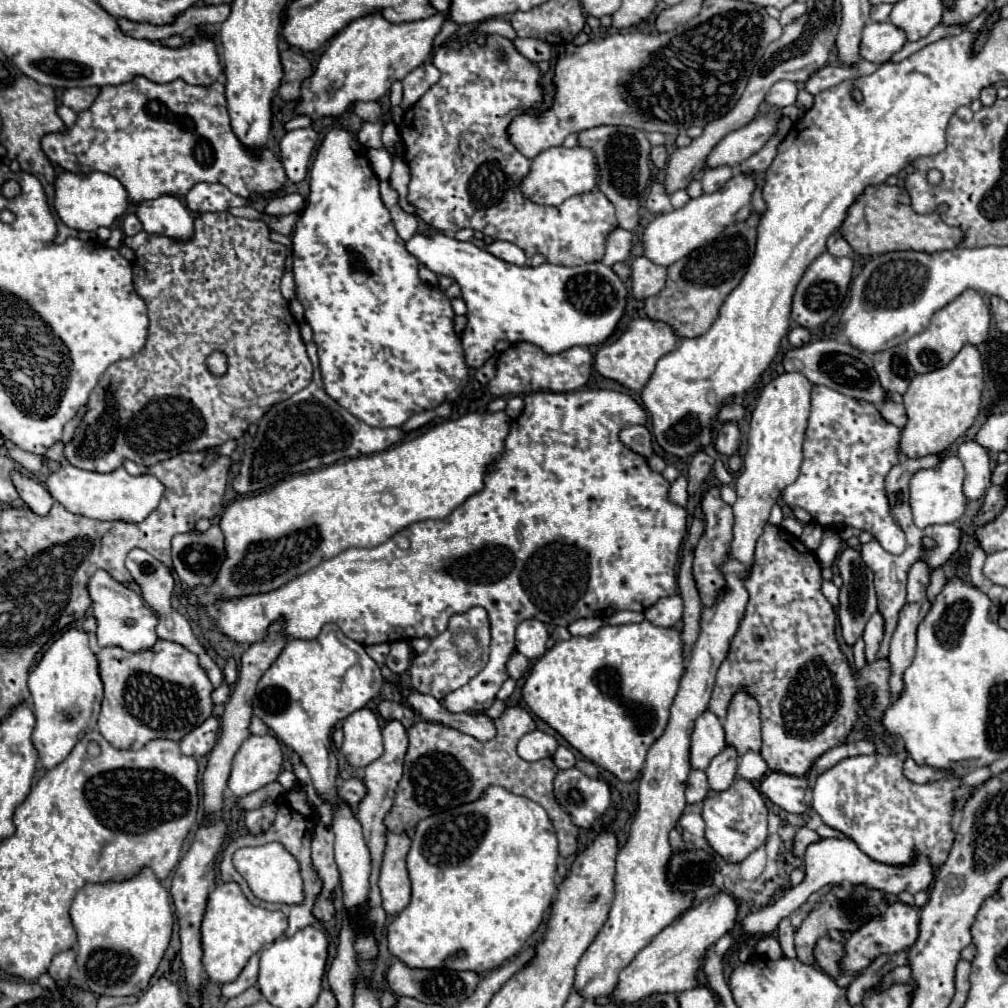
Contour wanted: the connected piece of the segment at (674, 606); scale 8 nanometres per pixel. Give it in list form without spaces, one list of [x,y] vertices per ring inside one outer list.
[[[673,595],[673,597],[665,597],[661,601],[657,601],[655,605],[651,605],[649,609],[645,609],[645,617],[659,627],[675,627],[679,623],[683,615],[683,601],[681,595]]]

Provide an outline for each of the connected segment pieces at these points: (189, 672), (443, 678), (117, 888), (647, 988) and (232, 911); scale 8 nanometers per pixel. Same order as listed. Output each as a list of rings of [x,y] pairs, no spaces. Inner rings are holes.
[[[165,641],[165,649],[153,651],[137,651],[129,653],[119,647],[107,647],[97,653],[99,661],[99,677],[103,681],[103,705],[99,715],[99,733],[115,747],[115,749],[141,749],[147,741],[163,737],[181,741],[185,733],[201,725],[205,719],[213,715],[213,685],[207,677],[207,671],[199,665],[199,657],[185,649],[183,645]]]
[[[471,607],[465,613],[455,613],[449,619],[449,627],[431,641],[429,649],[423,655],[413,657],[413,663],[409,667],[411,689],[441,701],[451,691],[463,687],[487,665],[489,643],[491,643],[489,617],[483,607]]]
[[[149,867],[125,881],[87,883],[73,901],[71,919],[79,939],[77,985],[95,995],[117,997],[139,995],[149,987],[173,933],[169,891]]]
[[[719,891],[717,895],[707,897],[699,905],[687,909],[677,921],[665,927],[651,945],[647,945],[629,967],[625,967],[619,975],[619,985],[613,993],[615,1003],[635,1003],[653,993],[681,993],[687,989],[701,987],[703,983],[697,979],[697,973],[703,965],[705,951],[713,947],[725,933],[733,931],[737,925],[739,903],[733,895]]]
[[[223,883],[209,893],[207,909],[201,923],[201,949],[203,969],[215,983],[231,983],[239,977],[249,957],[261,951],[263,945],[273,943],[287,929],[287,917],[281,911],[267,911],[255,907],[241,893],[237,883]]]

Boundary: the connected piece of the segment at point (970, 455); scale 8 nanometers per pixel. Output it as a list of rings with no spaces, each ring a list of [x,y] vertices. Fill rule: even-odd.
[[[965,441],[957,449],[957,457],[963,461],[967,471],[963,493],[967,501],[977,501],[985,495],[987,487],[991,485],[991,461],[989,453],[977,445],[975,441]]]

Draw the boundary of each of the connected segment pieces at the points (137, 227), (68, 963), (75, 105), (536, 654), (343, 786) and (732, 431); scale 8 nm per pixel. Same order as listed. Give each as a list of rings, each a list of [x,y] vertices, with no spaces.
[[[127,214],[123,220],[123,232],[126,236],[134,236],[142,230],[142,224],[135,214]]]
[[[67,949],[67,951],[61,951],[53,957],[51,961],[51,967],[49,967],[49,975],[55,979],[55,981],[63,981],[69,977],[71,969],[75,965],[75,951],[73,949]]]
[[[75,87],[75,89],[67,89],[61,97],[63,105],[71,107],[73,111],[85,111],[89,109],[89,105],[95,101],[99,93],[99,87]]]
[[[537,619],[523,621],[517,627],[517,651],[531,661],[539,659],[547,651],[547,641],[549,641],[549,631]]]
[[[351,777],[351,779],[339,783],[339,797],[345,799],[353,809],[359,805],[359,801],[365,795],[367,795],[367,787],[365,787],[363,779],[359,779],[359,777]]]
[[[725,423],[717,437],[715,437],[715,449],[721,453],[721,455],[733,455],[739,447],[739,427],[737,423]]]

